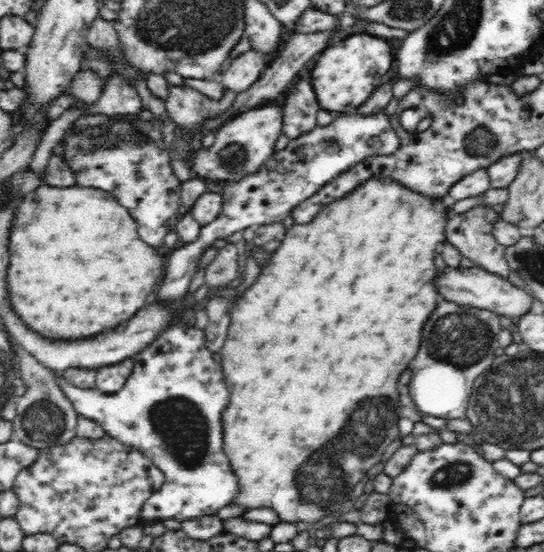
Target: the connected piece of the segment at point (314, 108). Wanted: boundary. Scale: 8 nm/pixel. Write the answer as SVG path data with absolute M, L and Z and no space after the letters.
M296 82L284 102L282 132L290 139L302 137L304 133L316 128L318 110L320 106L310 82Z

